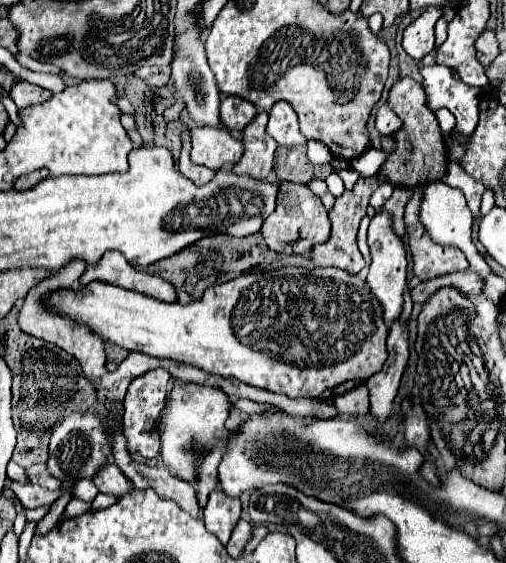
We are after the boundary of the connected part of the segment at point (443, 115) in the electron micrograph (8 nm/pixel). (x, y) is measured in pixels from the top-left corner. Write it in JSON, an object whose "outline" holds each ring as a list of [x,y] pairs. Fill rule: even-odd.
{"outline":[[[439,110],[437,112],[437,122],[439,122],[439,128],[441,128],[441,138],[449,138],[453,128],[455,128],[455,118],[449,110]]]}

